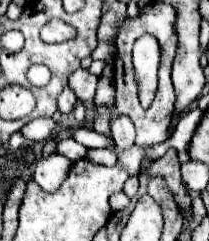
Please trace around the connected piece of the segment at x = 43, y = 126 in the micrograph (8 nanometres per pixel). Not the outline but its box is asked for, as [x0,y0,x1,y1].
[20,119,56,143]

